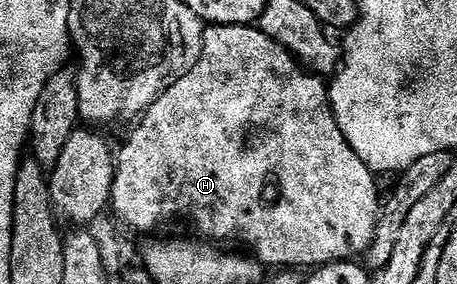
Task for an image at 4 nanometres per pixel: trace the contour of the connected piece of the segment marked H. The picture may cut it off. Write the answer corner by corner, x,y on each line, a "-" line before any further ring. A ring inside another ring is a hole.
209,24
204,31
204,53
196,66
185,77
168,86
160,98
144,110
138,124
140,126
129,135
124,150
121,153
119,151
118,160
115,162
116,176
113,179
110,209
121,226
129,225
140,233
148,233
167,221
188,217
189,223
201,233
197,233
201,238
212,243
237,241
240,245
249,245
252,248
249,249
251,256
265,267
319,267
359,258
356,257
359,253
360,256
367,254
382,208
382,193
380,197
376,190
377,174
373,173
366,163
362,163
362,159
358,159
354,147
350,147
346,135
342,135
332,107
328,104
328,85
325,78
317,77
301,68
287,49
270,39
260,28
252,25

